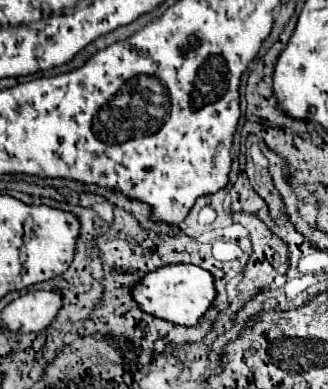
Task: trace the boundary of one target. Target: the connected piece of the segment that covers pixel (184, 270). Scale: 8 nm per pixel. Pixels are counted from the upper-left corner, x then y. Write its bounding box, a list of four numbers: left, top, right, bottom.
[132,265,216,327]

